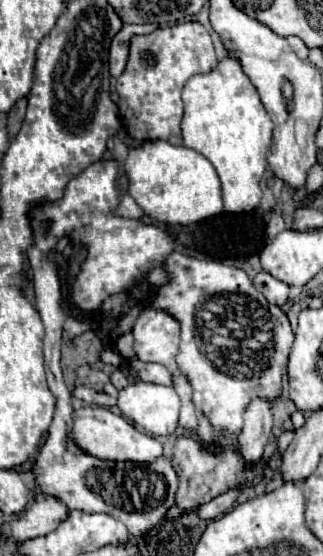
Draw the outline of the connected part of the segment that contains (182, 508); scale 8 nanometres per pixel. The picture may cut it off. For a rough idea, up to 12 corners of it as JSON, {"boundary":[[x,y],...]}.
{"boundary":[[177,437],[179,477],[165,521],[197,511],[231,489],[257,485],[263,459],[245,463],[237,445]]}

